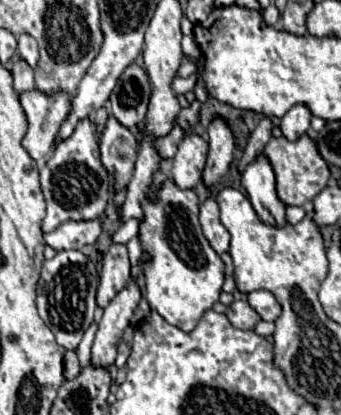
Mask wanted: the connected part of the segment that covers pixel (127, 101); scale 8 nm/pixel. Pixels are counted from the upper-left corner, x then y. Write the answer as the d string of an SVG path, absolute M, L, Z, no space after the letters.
M130 64L130 68L122 72L118 84L114 86L114 92L110 94L114 118L126 128L138 126L146 116L150 94L152 88L144 68L140 68L138 64Z

